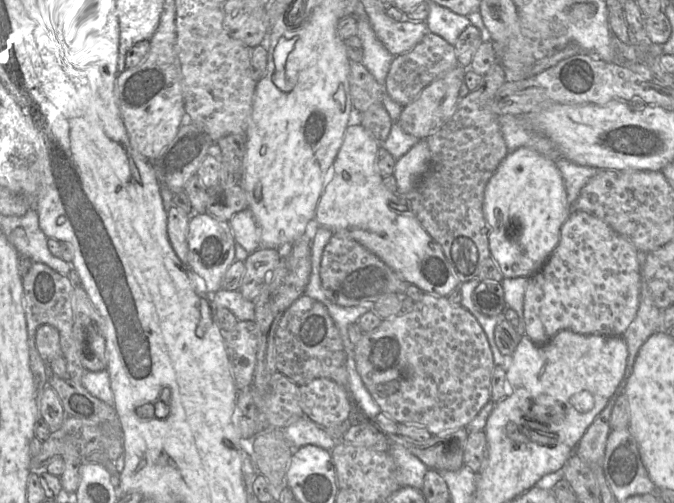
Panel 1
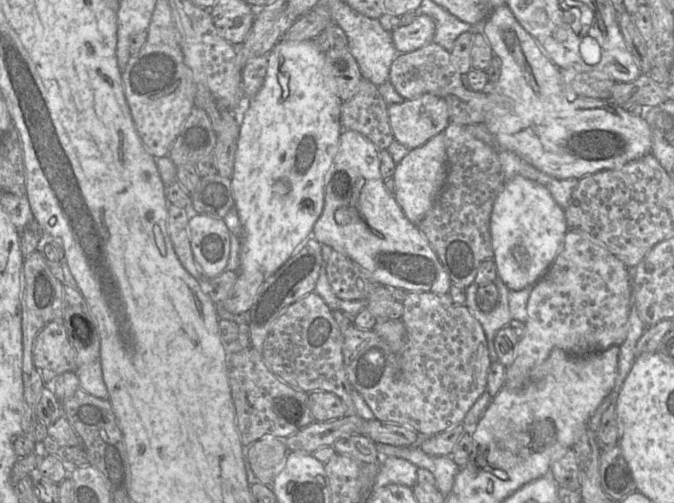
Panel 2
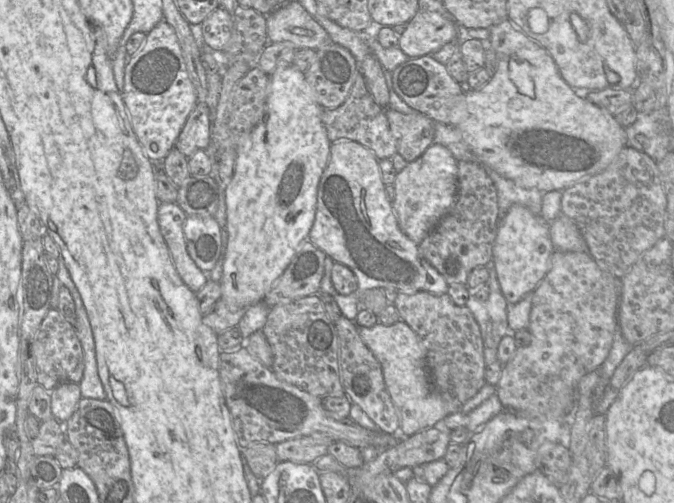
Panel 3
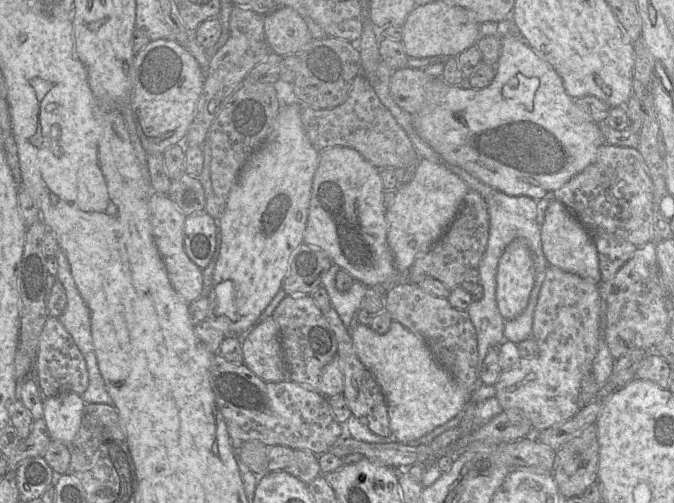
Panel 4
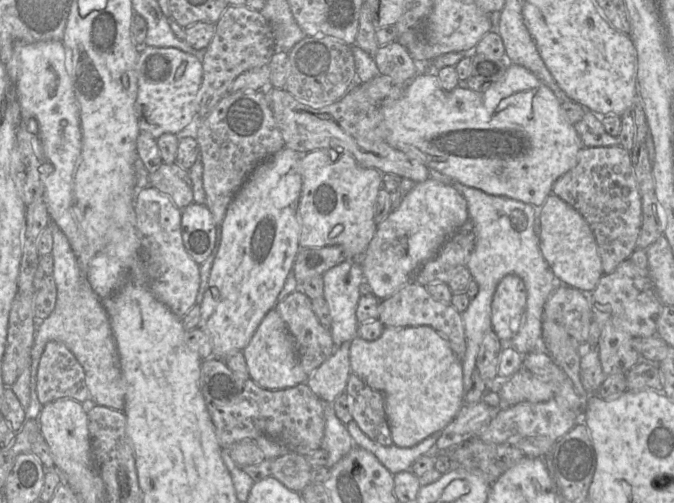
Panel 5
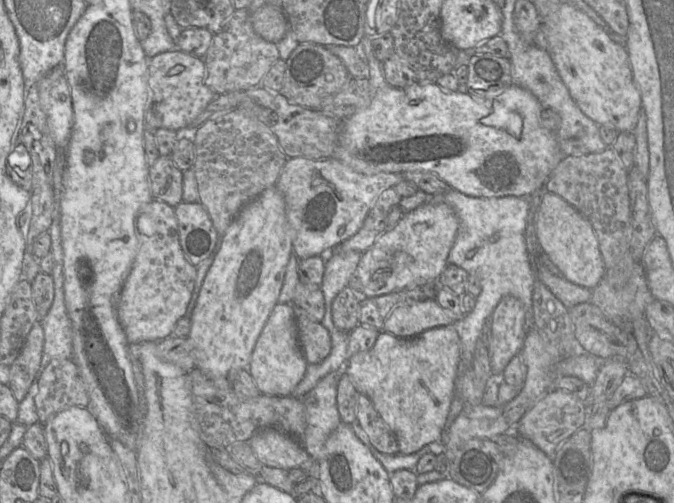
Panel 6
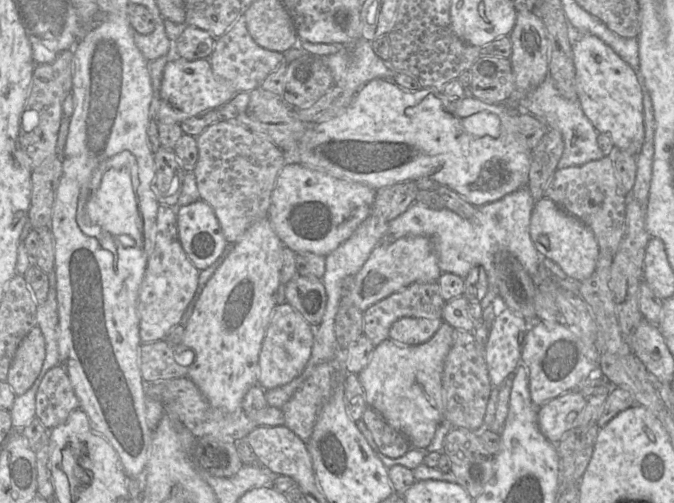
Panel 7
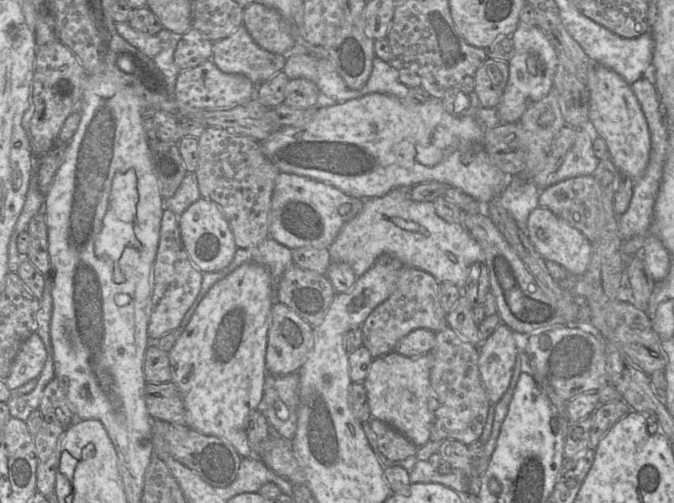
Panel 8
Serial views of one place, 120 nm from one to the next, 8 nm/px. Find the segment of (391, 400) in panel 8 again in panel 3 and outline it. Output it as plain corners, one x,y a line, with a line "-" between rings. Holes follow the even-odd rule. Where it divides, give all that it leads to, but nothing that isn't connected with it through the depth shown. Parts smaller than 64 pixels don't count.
400,320
390,326
377,323
372,327
358,327
358,331
382,367
385,385
399,416
401,436
409,437
434,427
448,415
461,411
462,405
456,399
442,395
433,386
423,346
406,322

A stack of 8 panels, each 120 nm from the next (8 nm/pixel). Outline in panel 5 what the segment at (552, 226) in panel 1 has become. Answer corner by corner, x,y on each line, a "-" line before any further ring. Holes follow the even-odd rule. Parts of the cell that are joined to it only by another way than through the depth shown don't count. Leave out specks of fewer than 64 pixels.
506,275
497,285
492,301
491,324
503,347
518,333
523,322
526,302
526,287
519,276

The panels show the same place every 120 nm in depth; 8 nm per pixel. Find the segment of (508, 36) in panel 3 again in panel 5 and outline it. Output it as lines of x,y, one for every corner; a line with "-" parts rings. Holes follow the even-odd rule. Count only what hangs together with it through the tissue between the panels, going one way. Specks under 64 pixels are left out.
509,64
503,76
485,92
475,92
458,86
451,91
446,91
441,87
436,74
418,73
407,83
403,95
394,103
382,107
382,112
387,128
387,142
392,147
420,160
429,170
436,170
466,186
482,190
490,195
522,201
534,207
542,206
552,193
552,186
555,181
576,165
578,152
583,147
574,125
563,118
560,101
552,90
544,85
531,71
518,64

